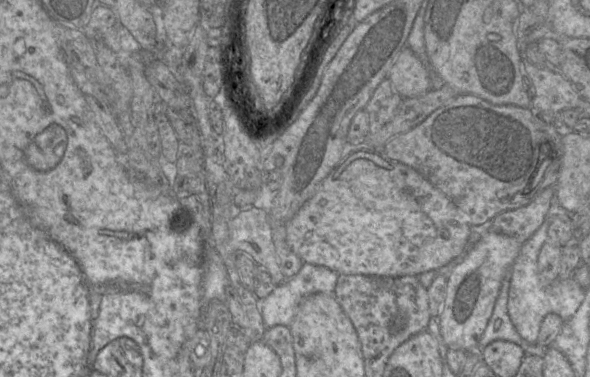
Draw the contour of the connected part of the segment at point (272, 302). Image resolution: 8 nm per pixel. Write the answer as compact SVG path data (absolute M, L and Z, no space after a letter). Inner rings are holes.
M303 263L300 271L265 298L258 300L258 308L266 328L292 323L299 304L313 293L334 294L339 274L322 265Z

